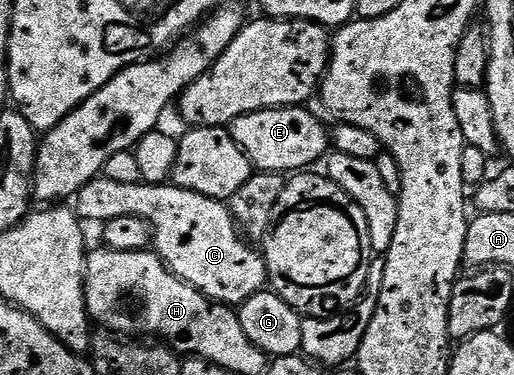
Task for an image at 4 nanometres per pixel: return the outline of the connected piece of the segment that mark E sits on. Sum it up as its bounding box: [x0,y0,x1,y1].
[230,106,330,174]

